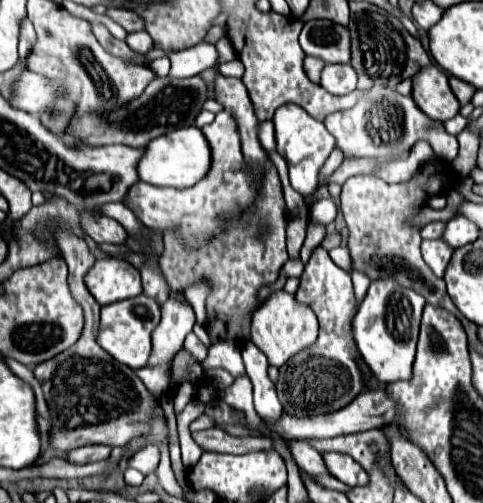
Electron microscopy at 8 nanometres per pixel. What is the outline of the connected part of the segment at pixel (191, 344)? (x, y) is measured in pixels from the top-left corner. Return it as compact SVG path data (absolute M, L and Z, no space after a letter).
M191 332L187 338L185 338L185 348L187 348L187 352L195 358L195 360L199 360L201 364L205 362L205 358L207 358L207 348L201 344L201 340Z

